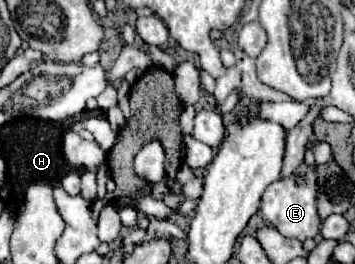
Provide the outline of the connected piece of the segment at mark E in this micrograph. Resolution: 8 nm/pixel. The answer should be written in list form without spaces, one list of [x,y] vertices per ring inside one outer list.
[[[302,163],[296,173],[292,173],[292,177],[288,179],[280,179],[274,181],[272,185],[268,185],[268,189],[264,191],[262,197],[262,205],[260,211],[264,215],[264,219],[274,225],[284,237],[290,239],[308,239],[308,237],[316,237],[320,231],[320,219],[316,213],[316,171],[312,167],[308,167],[306,163]]]

